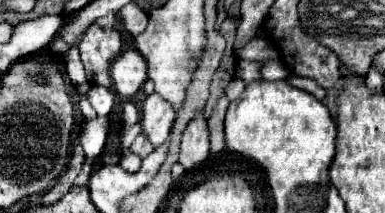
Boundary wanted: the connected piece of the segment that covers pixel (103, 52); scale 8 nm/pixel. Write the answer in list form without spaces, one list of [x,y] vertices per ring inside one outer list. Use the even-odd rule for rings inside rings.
[[[90,25],[78,45],[82,63],[86,67],[86,77],[94,85],[110,87],[110,63],[120,53],[122,41],[116,29],[102,29],[98,25]]]

